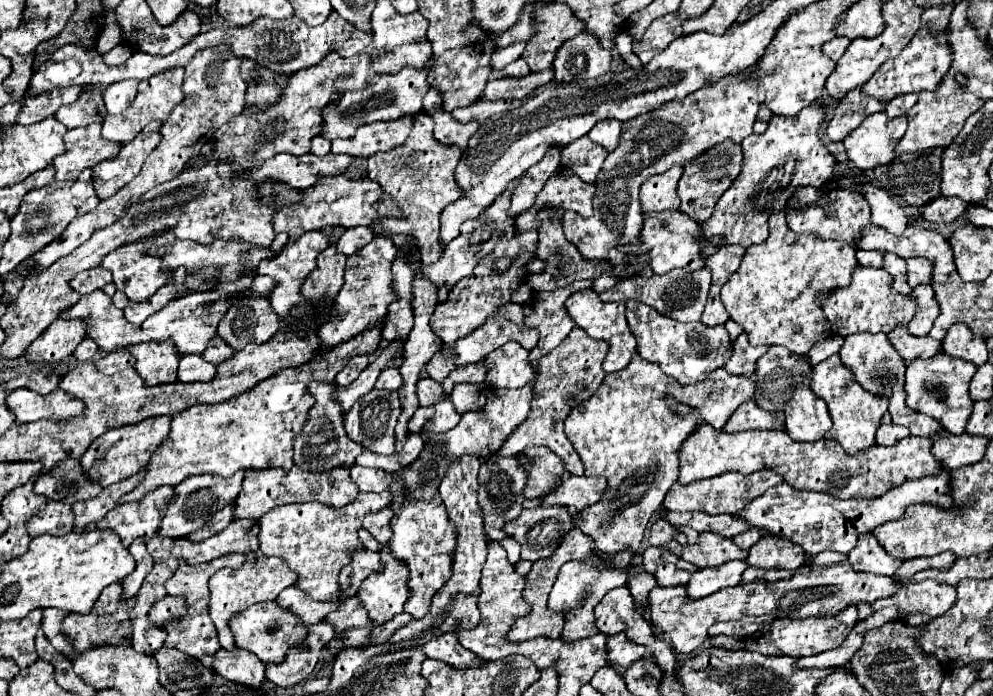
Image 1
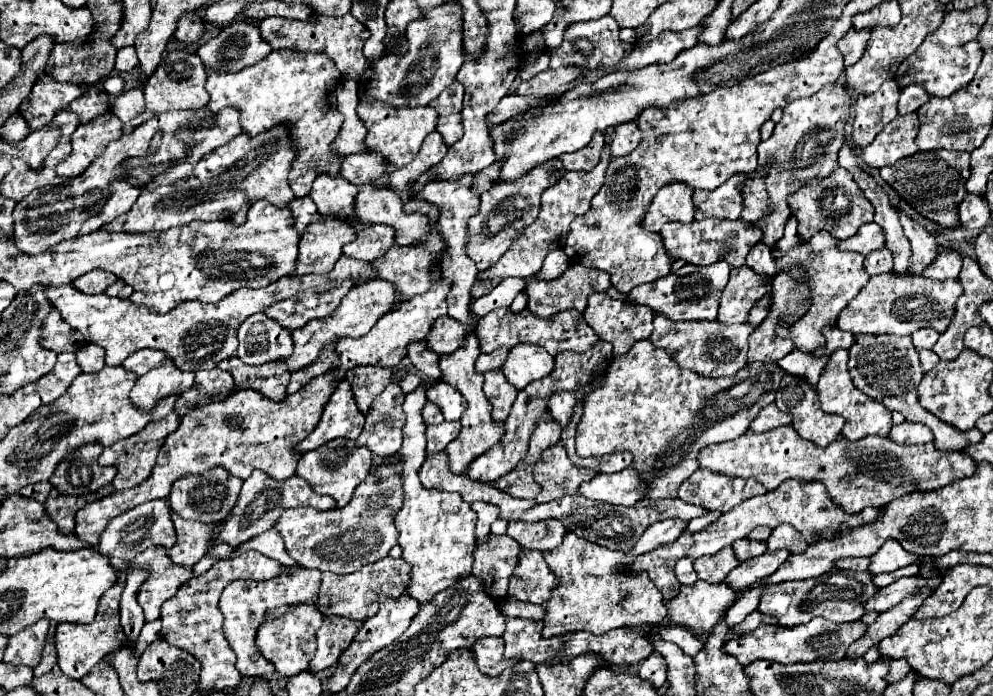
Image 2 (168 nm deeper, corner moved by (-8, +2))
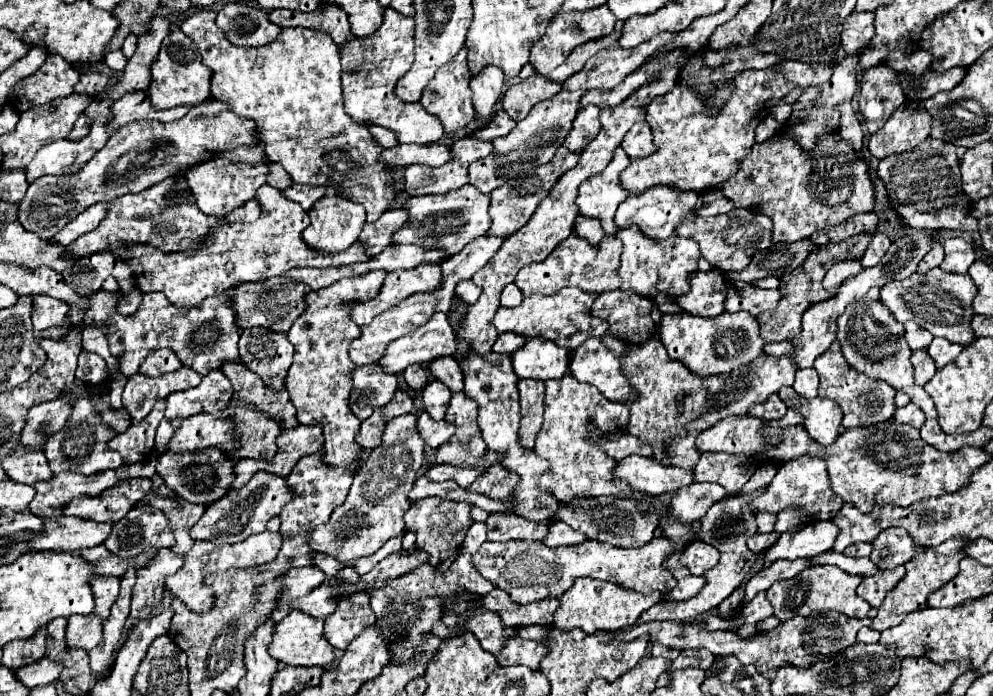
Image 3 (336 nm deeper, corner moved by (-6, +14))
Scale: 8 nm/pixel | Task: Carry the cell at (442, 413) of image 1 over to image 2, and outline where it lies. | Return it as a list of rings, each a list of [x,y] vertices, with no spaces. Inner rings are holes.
[[[443,421],[441,425],[427,425],[425,435],[427,435],[427,455],[441,453],[459,435],[459,421],[453,423]]]

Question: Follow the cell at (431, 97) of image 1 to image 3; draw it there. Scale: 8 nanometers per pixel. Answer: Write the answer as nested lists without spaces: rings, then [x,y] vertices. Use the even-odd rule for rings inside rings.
[[[463,47],[455,57],[453,61],[449,61],[449,65],[443,65],[433,81],[429,81],[429,85],[423,89],[423,97],[421,97],[421,105],[437,115],[443,123],[443,129],[445,129],[445,135],[447,137],[453,137],[455,133],[459,133],[463,127],[467,127],[471,121],[473,121],[473,105],[471,105],[471,93],[469,93],[469,67],[467,67],[467,49]]]

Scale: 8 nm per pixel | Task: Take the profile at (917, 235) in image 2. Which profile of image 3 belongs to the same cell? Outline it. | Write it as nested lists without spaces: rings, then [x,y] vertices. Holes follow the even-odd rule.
[[[933,243],[931,249],[929,249],[929,253],[927,253],[927,255],[921,259],[921,263],[917,265],[917,271],[919,271],[919,273],[925,273],[925,271],[941,265],[941,261],[943,261],[943,245],[941,245],[941,243]]]

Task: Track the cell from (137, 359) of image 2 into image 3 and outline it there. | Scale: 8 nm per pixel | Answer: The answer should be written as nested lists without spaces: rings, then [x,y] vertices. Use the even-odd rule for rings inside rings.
[[[155,349],[151,355],[145,357],[139,371],[147,373],[149,377],[155,377],[155,375],[179,369],[179,367],[181,367],[181,361],[177,359],[177,355],[171,349]]]

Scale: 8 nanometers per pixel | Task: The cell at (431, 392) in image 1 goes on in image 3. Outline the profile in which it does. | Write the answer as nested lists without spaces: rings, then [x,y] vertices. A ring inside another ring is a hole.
[[[463,391],[451,395],[451,403],[445,419],[457,427],[455,435],[449,439],[449,449],[437,449],[437,463],[453,461],[479,465],[481,453],[485,453],[487,445],[481,441],[481,431],[477,425],[477,403],[469,399]]]

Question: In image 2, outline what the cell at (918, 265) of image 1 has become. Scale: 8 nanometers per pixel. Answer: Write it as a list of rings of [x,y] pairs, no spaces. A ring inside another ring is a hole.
[[[957,251],[941,253],[937,257],[937,261],[923,271],[923,277],[927,277],[927,279],[939,279],[939,281],[943,281],[943,279],[957,279],[959,271],[963,267],[961,263],[963,261],[959,261],[959,253]]]

